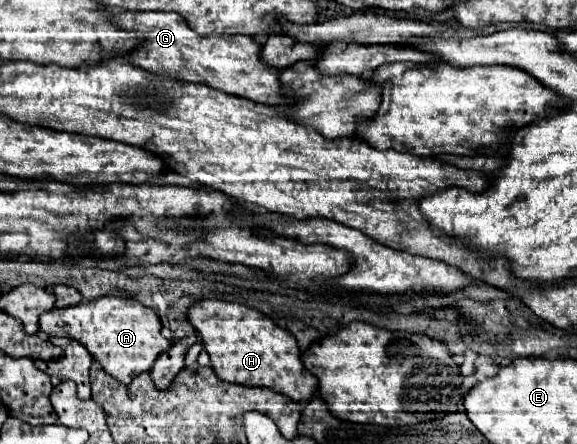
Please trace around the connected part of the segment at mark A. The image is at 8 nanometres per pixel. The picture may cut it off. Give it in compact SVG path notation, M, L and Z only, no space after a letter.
M100 296L88 304L52 308L40 316L40 330L48 336L66 336L88 348L94 360L122 384L130 384L140 372L148 372L170 340L162 336L162 324L154 310L130 298Z

